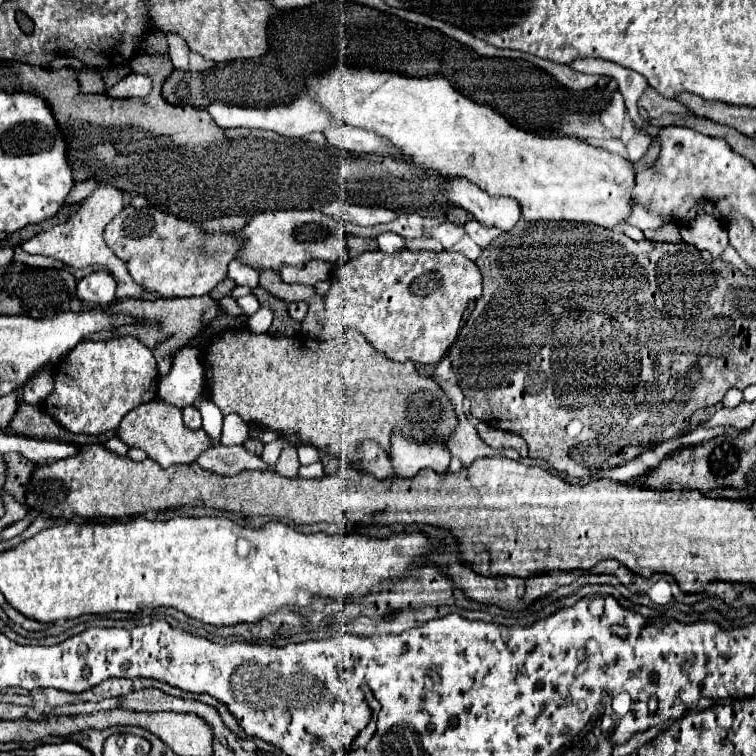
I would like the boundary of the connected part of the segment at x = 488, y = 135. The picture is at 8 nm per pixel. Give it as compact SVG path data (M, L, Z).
M337 66L331 72L309 78L309 90L333 116L335 122L373 130L391 144L409 152L419 164L439 174L463 176L491 196L511 196L519 202L523 220L573 221L613 228L629 216L635 170L629 160L601 148L593 148L573 136L539 136L513 128L501 114L459 94L447 78L405 78L393 72L355 70Z

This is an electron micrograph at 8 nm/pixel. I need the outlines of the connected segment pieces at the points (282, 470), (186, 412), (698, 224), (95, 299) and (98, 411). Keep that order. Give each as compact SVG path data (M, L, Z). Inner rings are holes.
M285 446L283 448L283 454L277 462L277 468L275 472L279 472L281 476L287 476L287 478L295 478L297 476L297 468L299 468L299 458L297 458L297 448L295 446Z
M195 406L183 408L183 422L185 422L185 426L191 428L191 430L201 428L201 414L199 414L199 410L197 410Z
M713 216L695 218L693 224L681 226L681 236L687 244L693 244L697 250L711 252L713 258L721 258L723 250L729 246L727 228L723 224L717 224Z
M93 272L77 282L77 296L93 306L107 306L115 300L117 284L107 272Z
M133 336L107 342L79 342L55 368L55 388L45 398L45 412L73 434L99 436L117 430L123 416L157 396L157 366L149 348Z

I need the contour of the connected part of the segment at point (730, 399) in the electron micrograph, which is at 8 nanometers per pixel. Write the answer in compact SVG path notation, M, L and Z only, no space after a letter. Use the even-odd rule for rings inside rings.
M729 388L721 404L723 404L725 408L735 408L735 406L739 406L739 402L741 402L741 400L743 400L741 390L737 390L737 388Z

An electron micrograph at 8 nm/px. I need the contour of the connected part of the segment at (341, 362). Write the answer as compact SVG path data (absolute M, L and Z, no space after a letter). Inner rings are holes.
M249 330L223 332L205 348L205 394L223 416L239 414L247 424L263 424L279 436L297 436L299 444L315 446L339 460L359 460L357 448L371 440L387 454L391 452L393 432L403 432L419 442L447 442L457 426L457 414L449 396L433 378L423 378L411 360L393 362L379 354L357 330L347 330L333 340L289 338L271 334L251 334Z

